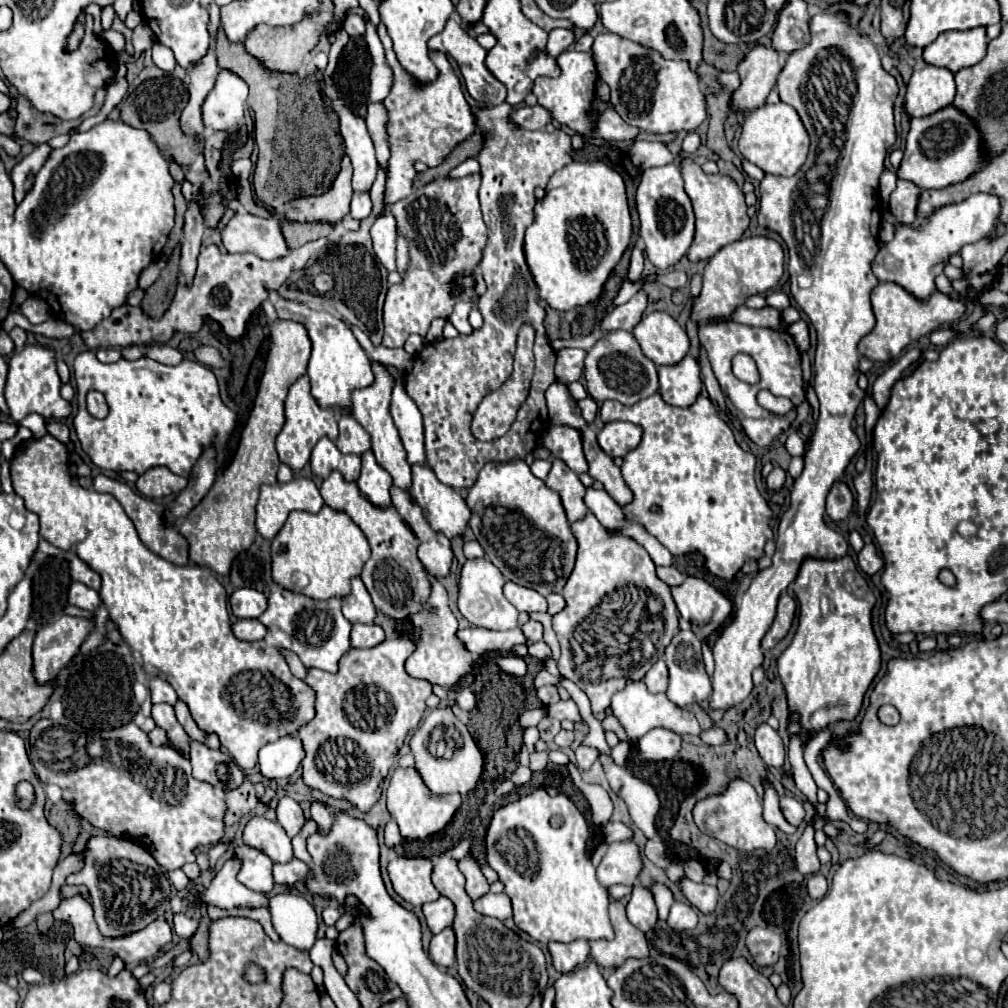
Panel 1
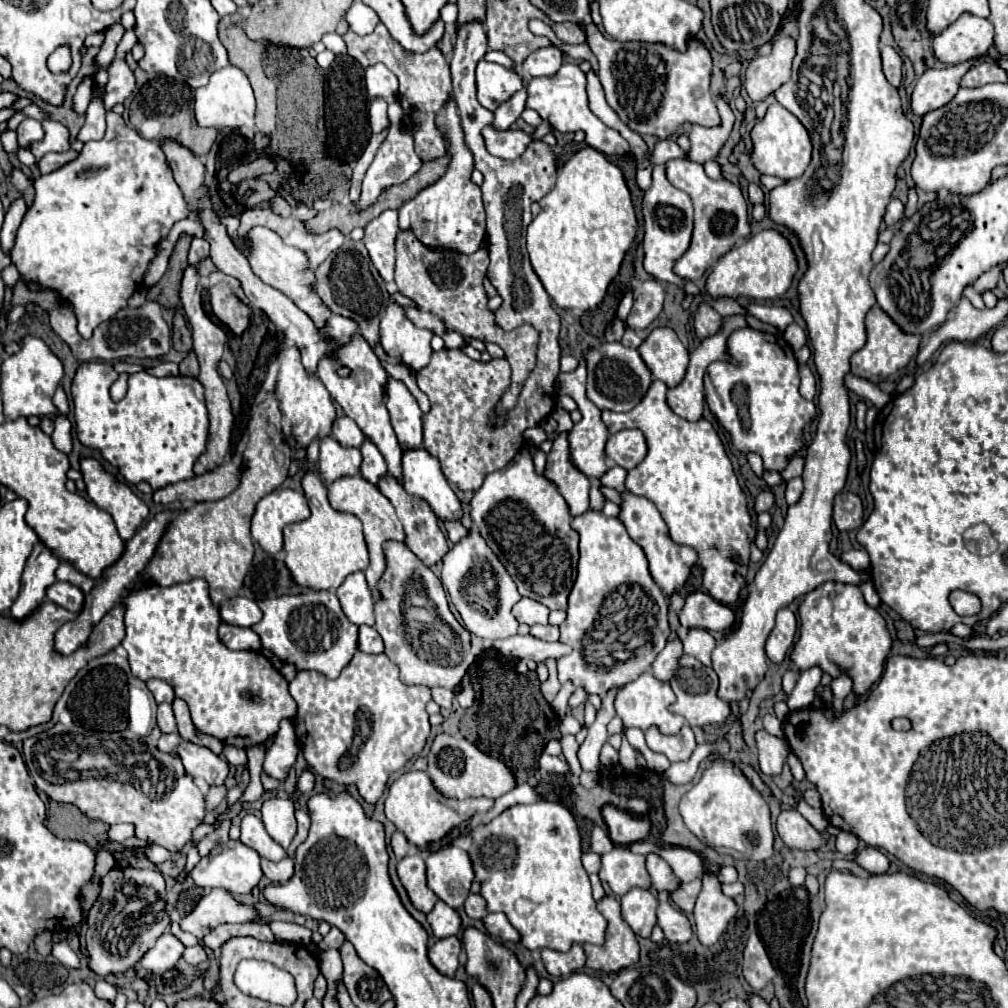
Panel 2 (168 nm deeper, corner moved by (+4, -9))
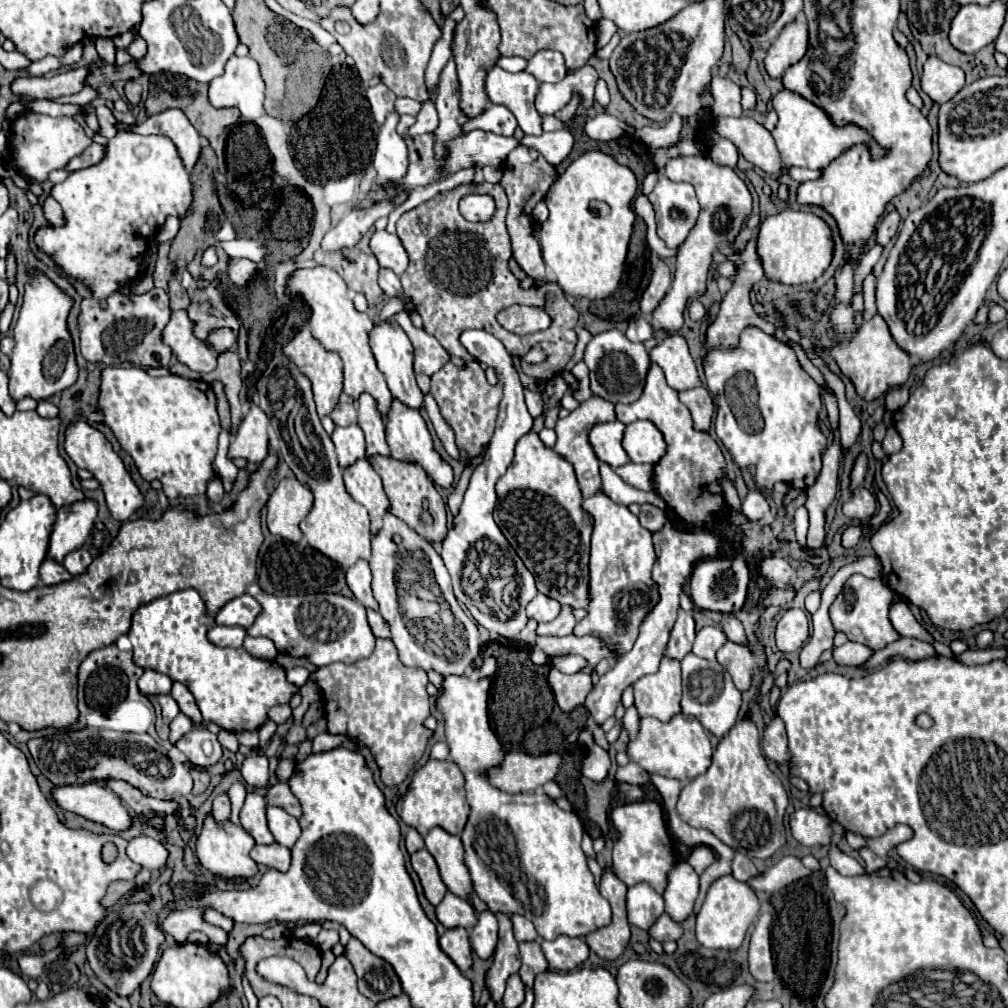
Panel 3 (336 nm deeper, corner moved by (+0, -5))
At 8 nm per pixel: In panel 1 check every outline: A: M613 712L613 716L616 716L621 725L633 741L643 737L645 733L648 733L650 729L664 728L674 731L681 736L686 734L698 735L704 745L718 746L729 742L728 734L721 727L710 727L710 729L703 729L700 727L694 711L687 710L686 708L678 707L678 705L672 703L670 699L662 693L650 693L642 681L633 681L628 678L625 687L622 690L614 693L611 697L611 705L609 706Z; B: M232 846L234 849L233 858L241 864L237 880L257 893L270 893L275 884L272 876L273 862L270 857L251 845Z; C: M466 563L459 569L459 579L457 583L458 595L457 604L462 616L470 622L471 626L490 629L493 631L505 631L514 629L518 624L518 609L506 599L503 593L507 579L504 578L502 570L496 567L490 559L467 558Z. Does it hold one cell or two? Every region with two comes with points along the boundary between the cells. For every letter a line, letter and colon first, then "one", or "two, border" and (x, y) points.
A: one
B: one
C: one

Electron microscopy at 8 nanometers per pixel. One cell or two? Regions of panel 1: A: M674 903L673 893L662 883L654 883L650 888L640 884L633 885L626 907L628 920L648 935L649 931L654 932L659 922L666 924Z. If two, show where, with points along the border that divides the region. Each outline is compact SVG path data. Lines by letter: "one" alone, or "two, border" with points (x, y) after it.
A: two, border (649, 888), (656, 906), (656, 918), (659, 921)

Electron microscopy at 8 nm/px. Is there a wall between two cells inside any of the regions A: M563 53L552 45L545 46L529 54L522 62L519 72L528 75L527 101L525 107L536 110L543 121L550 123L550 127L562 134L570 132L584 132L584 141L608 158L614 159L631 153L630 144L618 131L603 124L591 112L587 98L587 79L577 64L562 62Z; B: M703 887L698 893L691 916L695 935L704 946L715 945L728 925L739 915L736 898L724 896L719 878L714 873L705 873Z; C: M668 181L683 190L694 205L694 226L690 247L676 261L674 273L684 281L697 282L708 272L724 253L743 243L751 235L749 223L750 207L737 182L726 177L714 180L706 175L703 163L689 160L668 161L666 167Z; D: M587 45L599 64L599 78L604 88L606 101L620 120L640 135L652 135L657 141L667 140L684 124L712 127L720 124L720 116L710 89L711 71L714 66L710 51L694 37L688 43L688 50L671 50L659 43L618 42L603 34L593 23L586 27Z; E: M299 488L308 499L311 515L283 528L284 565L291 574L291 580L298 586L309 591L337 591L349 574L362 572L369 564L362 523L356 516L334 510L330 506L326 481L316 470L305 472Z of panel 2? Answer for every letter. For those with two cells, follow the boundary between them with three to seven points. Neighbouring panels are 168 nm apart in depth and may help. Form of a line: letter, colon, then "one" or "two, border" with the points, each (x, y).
A: two, border (562, 62), (551, 76), (532, 76), (530, 78)
B: one
C: one
D: one
E: one

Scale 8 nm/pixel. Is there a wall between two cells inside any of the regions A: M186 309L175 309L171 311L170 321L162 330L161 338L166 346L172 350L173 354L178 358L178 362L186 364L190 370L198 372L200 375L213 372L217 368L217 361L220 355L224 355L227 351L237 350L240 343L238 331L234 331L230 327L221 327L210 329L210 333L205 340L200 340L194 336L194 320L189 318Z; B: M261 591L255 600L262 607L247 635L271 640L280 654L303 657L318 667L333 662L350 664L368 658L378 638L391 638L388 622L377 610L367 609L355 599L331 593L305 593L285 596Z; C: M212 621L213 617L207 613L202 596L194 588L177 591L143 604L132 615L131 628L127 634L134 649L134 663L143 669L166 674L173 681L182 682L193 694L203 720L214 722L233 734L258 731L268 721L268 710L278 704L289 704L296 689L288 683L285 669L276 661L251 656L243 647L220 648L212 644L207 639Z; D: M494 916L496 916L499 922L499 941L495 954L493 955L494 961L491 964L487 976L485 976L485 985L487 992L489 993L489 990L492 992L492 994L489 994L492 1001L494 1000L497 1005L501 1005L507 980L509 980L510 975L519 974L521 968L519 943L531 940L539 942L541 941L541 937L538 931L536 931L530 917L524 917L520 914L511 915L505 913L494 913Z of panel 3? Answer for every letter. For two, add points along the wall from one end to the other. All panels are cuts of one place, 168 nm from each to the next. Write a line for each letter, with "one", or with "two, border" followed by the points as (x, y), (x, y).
A: one
B: two, border (367, 609), (366, 618), (369, 628), (377, 638)
C: one
D: two, border (511, 915), (513, 936), (519, 942)

